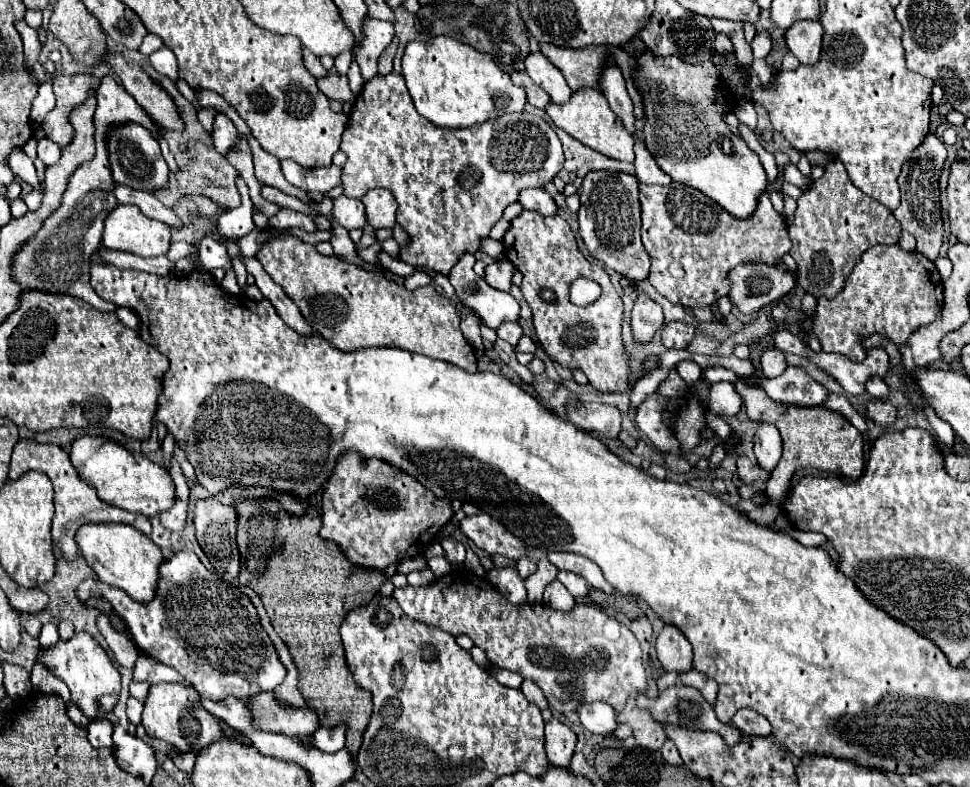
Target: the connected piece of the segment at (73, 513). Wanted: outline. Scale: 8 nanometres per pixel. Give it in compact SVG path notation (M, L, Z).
M21 439L13 449L13 467L9 469L9 479L17 479L29 469L39 469L49 475L55 487L55 517L53 517L53 545L59 549L63 559L75 561L79 557L79 549L75 543L75 533L87 525L87 523L123 523L139 529L145 535L151 535L151 523L145 515L129 513L123 509L117 509L109 503L103 503L95 491L95 487L81 479L77 475L77 469L73 467L69 453L61 449L59 445L51 443L37 443L35 439Z

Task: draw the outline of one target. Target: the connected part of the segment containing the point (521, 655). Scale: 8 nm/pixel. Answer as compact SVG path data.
M451 571L425 587L409 585L405 589L395 589L393 597L409 617L425 625L439 627L455 637L469 635L471 641L487 653L487 659L495 667L515 671L525 679L535 681L545 693L551 711L559 715L577 713L583 705L589 705L593 701L605 701L621 711L629 695L645 693L649 689L639 641L623 623L609 617L597 605L575 605L571 611L555 611L545 603L527 601L521 605L513 605L487 579L477 577L471 571Z

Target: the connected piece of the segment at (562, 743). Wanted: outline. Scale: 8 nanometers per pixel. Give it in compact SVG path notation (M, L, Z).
M557 719L545 725L545 753L547 759L557 767L569 767L575 751L577 735Z

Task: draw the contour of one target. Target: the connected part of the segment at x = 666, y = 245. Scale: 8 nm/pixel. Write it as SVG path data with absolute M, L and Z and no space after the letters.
M669 183L665 187L661 185L643 185L639 187L639 199L641 199L641 237L645 251L651 257L651 273L649 283L669 301L679 303L687 309L691 307L705 307L715 303L719 297L727 295L731 289L729 271L737 267L739 263L767 263L775 265L785 253L791 249L791 239L787 235L787 225L779 213L775 213L771 199L767 193L759 197L757 209L749 219L737 219L731 213L727 213L723 207L719 207L713 199L699 193L697 189L683 185L683 183Z

